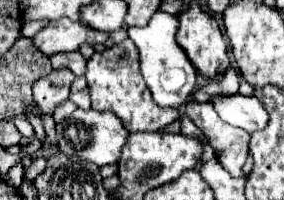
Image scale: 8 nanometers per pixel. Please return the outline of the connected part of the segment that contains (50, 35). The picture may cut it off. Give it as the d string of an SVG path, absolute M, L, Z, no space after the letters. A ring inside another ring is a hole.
M60 18L60 20L48 22L40 32L36 32L32 42L34 42L34 48L42 50L42 54L46 54L50 58L58 52L80 50L82 44L90 44L90 46L106 44L108 38L110 38L110 34L90 30L82 22Z

